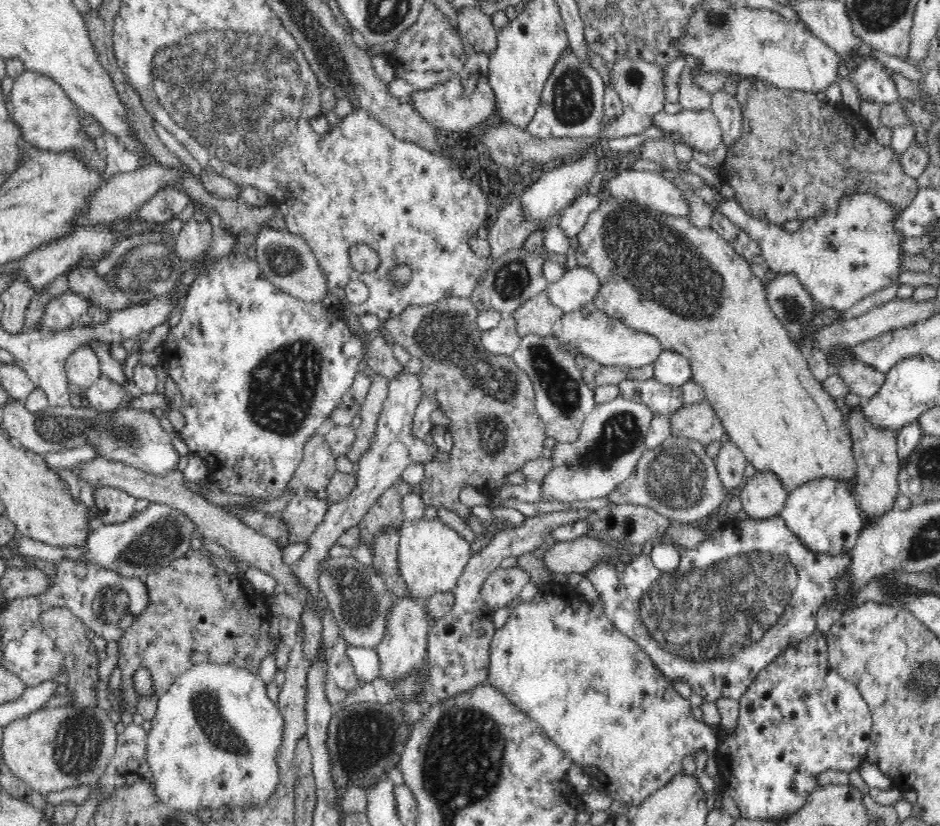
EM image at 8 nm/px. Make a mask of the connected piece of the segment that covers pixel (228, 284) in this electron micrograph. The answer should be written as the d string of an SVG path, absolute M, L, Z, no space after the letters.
M252 253L240 254L240 256L230 254L230 256L216 261L214 266L202 271L195 278L185 294L180 321L169 330L161 347L170 350L180 362L181 377L175 382L183 398L179 410L186 420L184 429L180 430L180 437L188 445L189 453L198 455L206 461L209 480L215 482L216 489L222 490L226 494L242 494L254 497L254 499L262 499L264 502L278 498L288 488L288 485L296 482L296 470L304 458L304 444L316 432L326 428L333 409L342 402L346 390L354 382L356 373L360 370L360 360L364 356L362 339L360 340L356 334L350 332L346 322L340 320L338 312L334 314L332 308L326 310L319 306L318 302L307 303L276 287L268 281Z

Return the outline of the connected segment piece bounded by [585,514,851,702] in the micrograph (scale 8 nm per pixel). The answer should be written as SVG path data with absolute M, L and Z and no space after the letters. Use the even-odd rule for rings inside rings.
M744 514L742 518L736 516L732 518L723 517L720 530L714 532L712 538L708 538L708 540L706 540L705 533L701 531L698 525L692 523L682 524L674 521L668 526L663 541L664 543L654 546L652 550L652 544L658 544L658 542L648 540L644 544L644 550L640 552L640 556L634 556L634 560L631 560L631 554L630 560L626 564L617 562L617 560L604 560L604 562L596 564L596 568L590 568L585 575L594 585L604 613L614 623L618 631L638 643L644 649L644 652L651 656L653 664L663 672L669 682L672 683L672 681L680 679L680 681L690 685L692 692L700 694L703 700L708 702L715 702L715 700L722 697L738 701L744 691L756 680L756 676L760 674L759 672L767 664L770 664L776 658L776 655L779 655L788 647L798 644L801 640L807 639L816 630L817 610L824 604L826 599L833 597L835 582L850 571L851 564L850 553L840 554L840 556L828 556L806 549L802 545L802 541L798 540L798 537L788 529L787 524L784 524L779 516L772 516L768 520L754 520L747 514Z

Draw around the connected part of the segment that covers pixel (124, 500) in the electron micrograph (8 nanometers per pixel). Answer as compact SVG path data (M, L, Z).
M94 485L94 500L98 507L98 520L101 524L123 523L138 515L148 505L149 500L130 496L118 488Z

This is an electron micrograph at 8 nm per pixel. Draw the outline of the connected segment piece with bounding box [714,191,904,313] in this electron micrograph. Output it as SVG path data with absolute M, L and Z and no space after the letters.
M852 191L852 194L840 200L834 213L807 218L794 232L782 230L766 220L750 216L735 199L715 198L714 200L718 203L717 209L722 216L747 232L751 239L760 245L761 253L765 258L764 265L774 273L795 274L802 286L811 294L814 302L822 305L822 308L832 308L843 313L858 300L892 285L902 272L903 238L894 229L894 222L899 212L892 204L871 194L870 191Z

